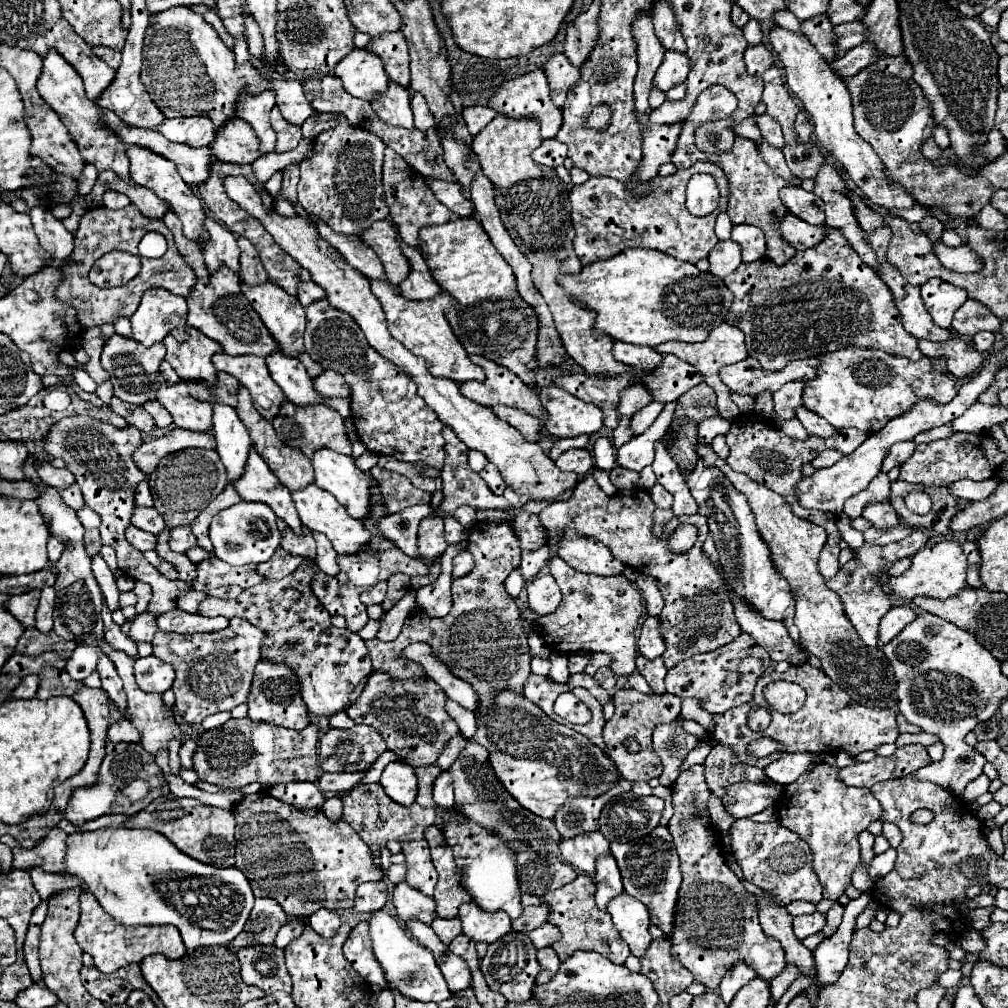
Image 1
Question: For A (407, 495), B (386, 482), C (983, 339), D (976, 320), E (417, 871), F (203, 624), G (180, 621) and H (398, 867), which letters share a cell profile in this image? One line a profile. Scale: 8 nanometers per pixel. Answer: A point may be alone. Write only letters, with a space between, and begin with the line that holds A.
A B
C
D
E
F G
H

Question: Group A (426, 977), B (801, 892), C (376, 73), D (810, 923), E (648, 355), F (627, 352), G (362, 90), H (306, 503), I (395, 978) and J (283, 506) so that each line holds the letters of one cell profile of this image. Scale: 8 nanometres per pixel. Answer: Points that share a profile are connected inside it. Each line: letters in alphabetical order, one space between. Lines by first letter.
A I
B
C G
D
E F
H
J

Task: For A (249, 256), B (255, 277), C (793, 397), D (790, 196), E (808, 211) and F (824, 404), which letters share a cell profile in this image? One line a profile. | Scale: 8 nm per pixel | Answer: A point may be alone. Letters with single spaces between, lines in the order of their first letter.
A B
C
D E
F

